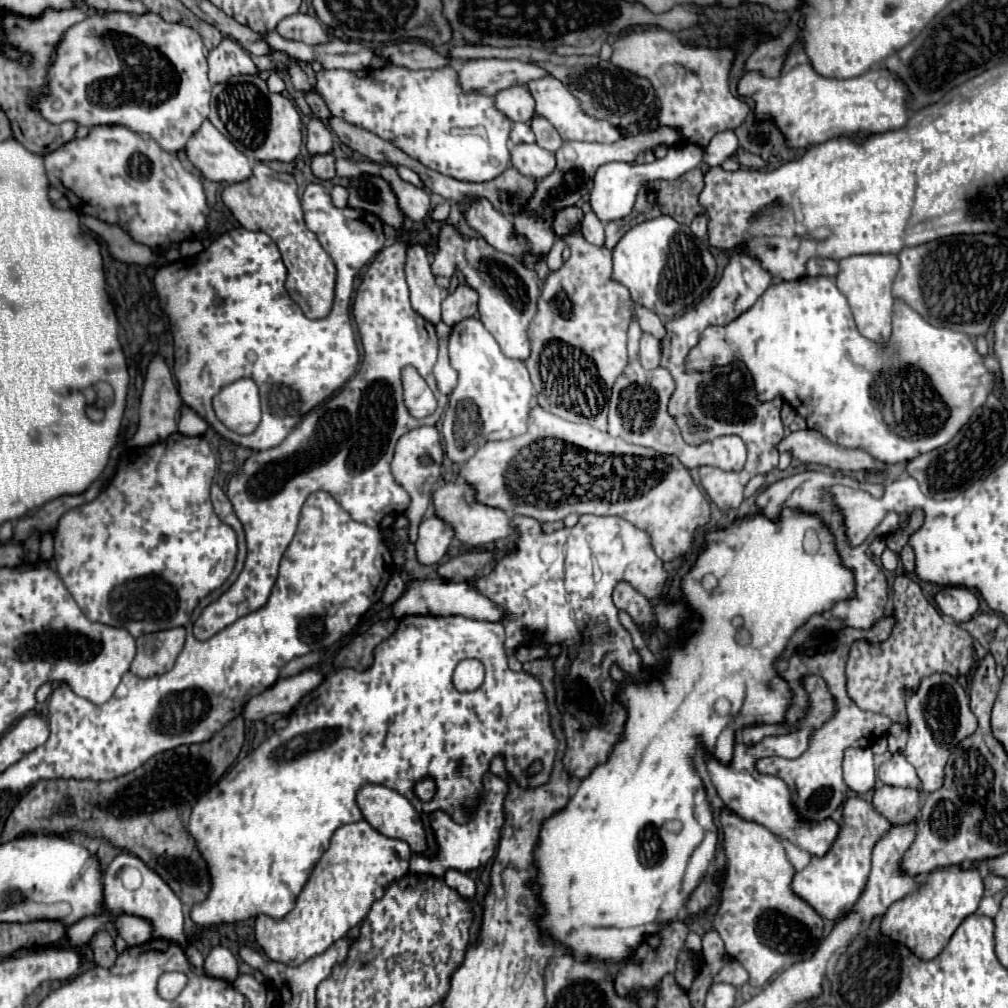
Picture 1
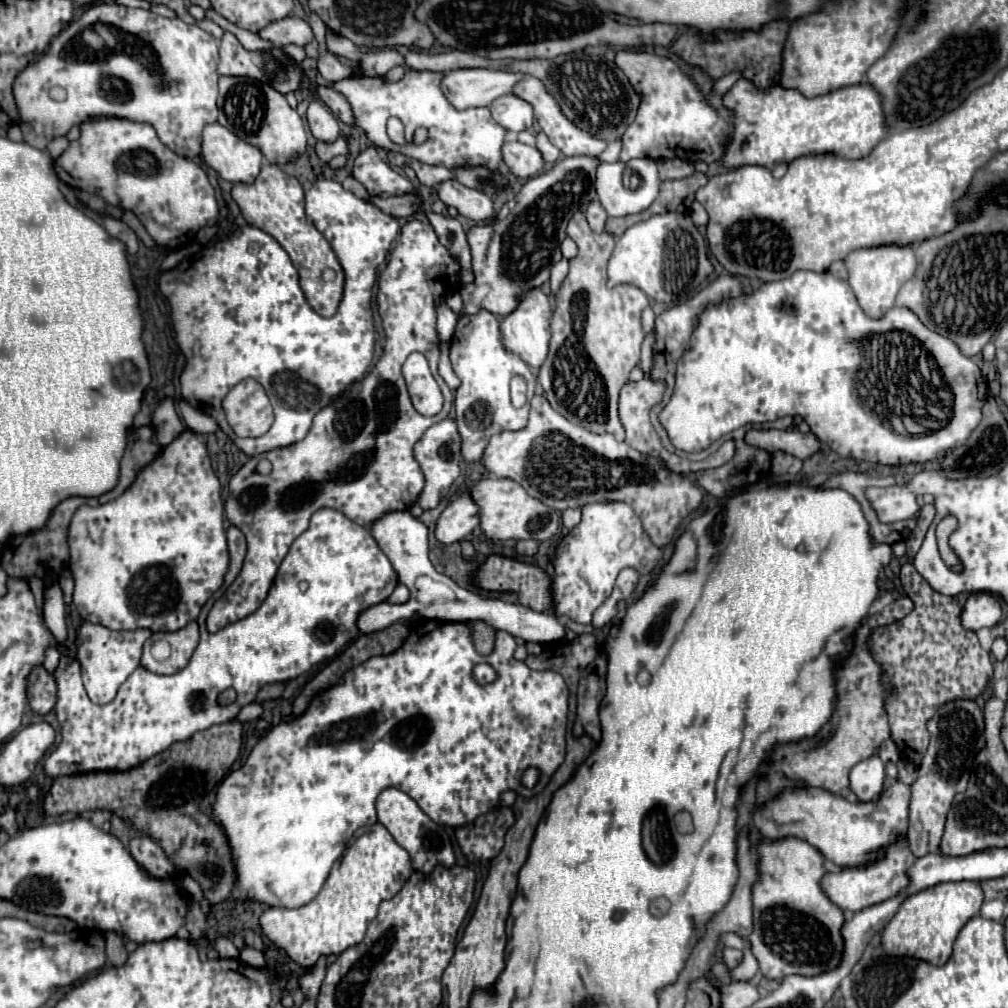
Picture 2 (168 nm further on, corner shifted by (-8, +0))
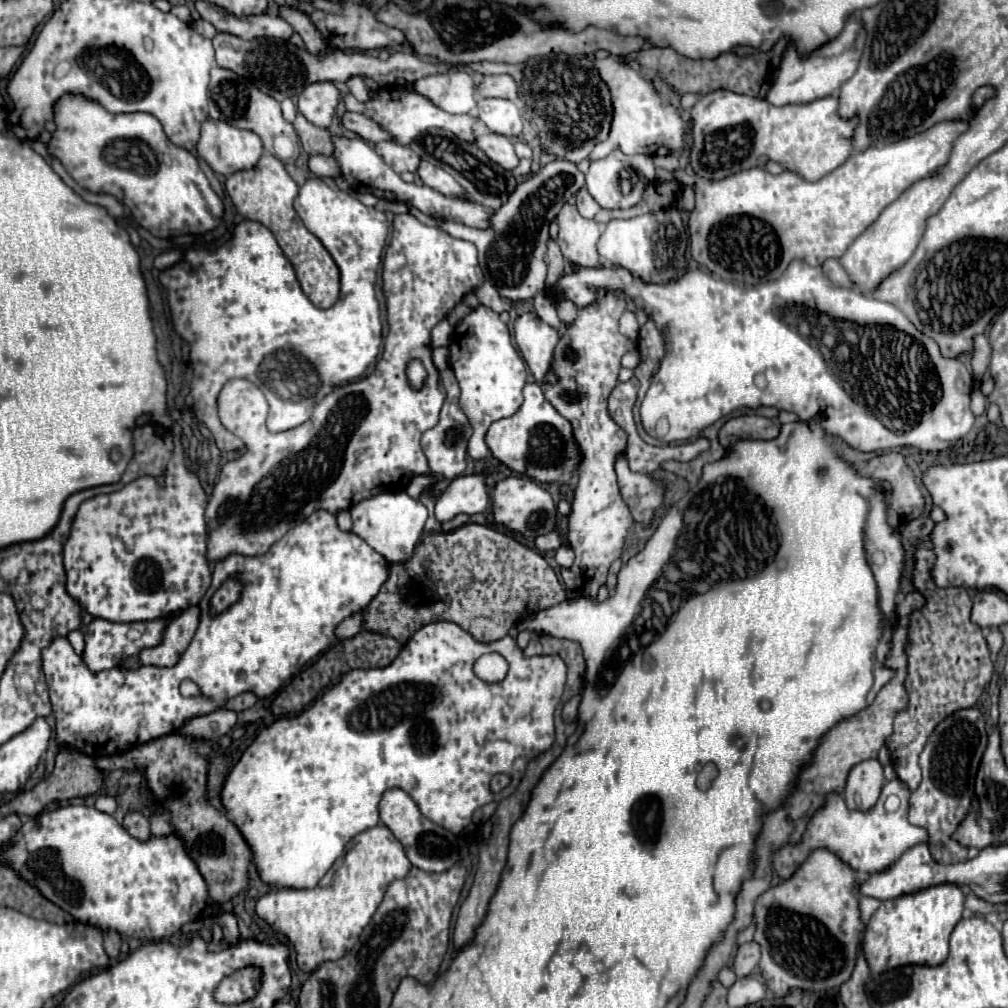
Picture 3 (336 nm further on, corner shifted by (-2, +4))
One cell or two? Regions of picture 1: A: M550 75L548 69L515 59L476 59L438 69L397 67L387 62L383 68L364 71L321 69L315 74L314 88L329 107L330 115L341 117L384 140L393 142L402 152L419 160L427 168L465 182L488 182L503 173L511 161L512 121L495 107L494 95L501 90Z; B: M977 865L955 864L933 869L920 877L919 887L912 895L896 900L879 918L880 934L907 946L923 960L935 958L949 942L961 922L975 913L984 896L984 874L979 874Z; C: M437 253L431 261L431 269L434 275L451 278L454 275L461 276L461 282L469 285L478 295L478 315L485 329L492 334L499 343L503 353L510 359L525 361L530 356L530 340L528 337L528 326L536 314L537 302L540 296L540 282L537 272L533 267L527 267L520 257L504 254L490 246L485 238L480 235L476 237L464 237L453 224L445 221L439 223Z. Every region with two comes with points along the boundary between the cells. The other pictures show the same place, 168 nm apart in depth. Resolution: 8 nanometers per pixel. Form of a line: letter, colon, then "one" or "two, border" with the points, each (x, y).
A: two, border (457, 66), (458, 82), (466, 91), (477, 91), (493, 95)
B: one
C: one

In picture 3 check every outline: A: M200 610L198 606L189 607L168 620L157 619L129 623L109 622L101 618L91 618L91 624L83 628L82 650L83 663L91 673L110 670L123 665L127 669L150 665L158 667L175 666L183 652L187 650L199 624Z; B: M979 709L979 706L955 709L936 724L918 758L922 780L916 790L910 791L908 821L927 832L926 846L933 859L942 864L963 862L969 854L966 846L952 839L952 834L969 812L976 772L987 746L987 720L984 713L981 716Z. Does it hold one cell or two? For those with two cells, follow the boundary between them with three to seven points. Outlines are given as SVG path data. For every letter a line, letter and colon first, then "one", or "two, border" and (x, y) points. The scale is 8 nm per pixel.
A: two, border (168, 620), (162, 629), (161, 639), (158, 643), (131, 654), (123, 664)
B: one

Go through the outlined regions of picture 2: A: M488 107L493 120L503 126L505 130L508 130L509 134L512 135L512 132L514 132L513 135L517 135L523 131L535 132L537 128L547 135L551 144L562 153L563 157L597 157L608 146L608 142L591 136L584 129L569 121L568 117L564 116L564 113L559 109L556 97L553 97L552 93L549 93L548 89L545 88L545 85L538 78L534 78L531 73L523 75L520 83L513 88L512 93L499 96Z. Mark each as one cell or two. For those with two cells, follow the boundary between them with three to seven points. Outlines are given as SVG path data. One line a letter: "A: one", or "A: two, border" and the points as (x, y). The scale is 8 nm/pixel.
A: two, border (512, 93), (523, 99), (532, 108), (534, 125), (536, 127)

